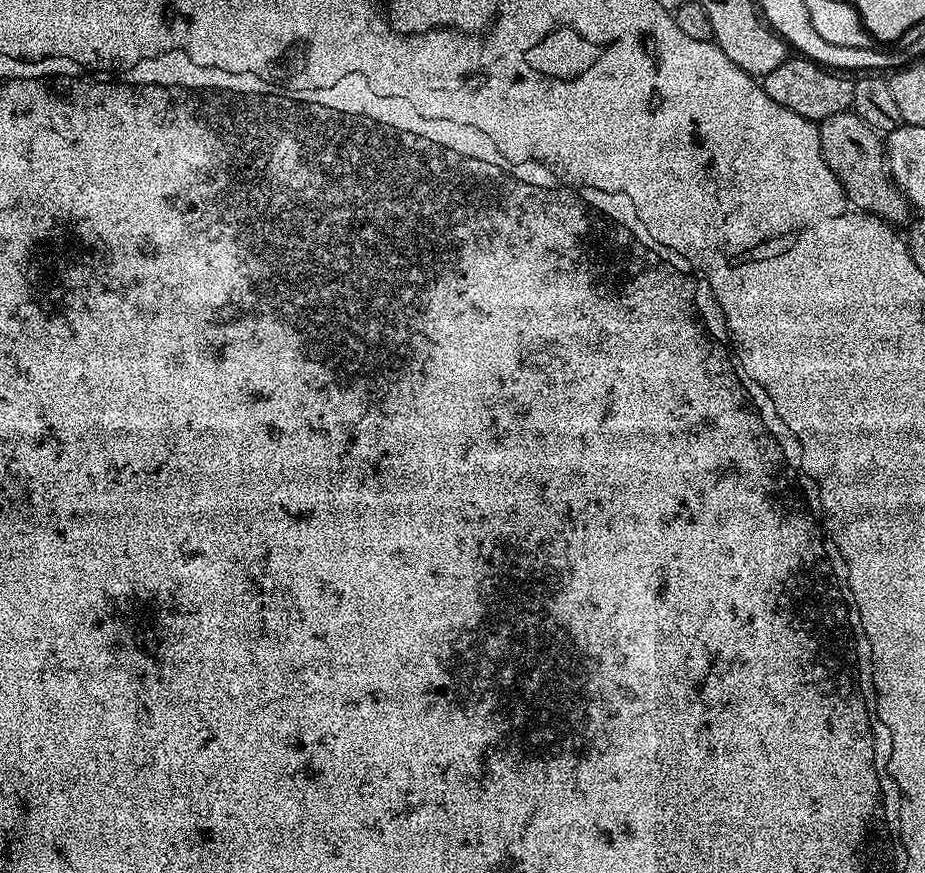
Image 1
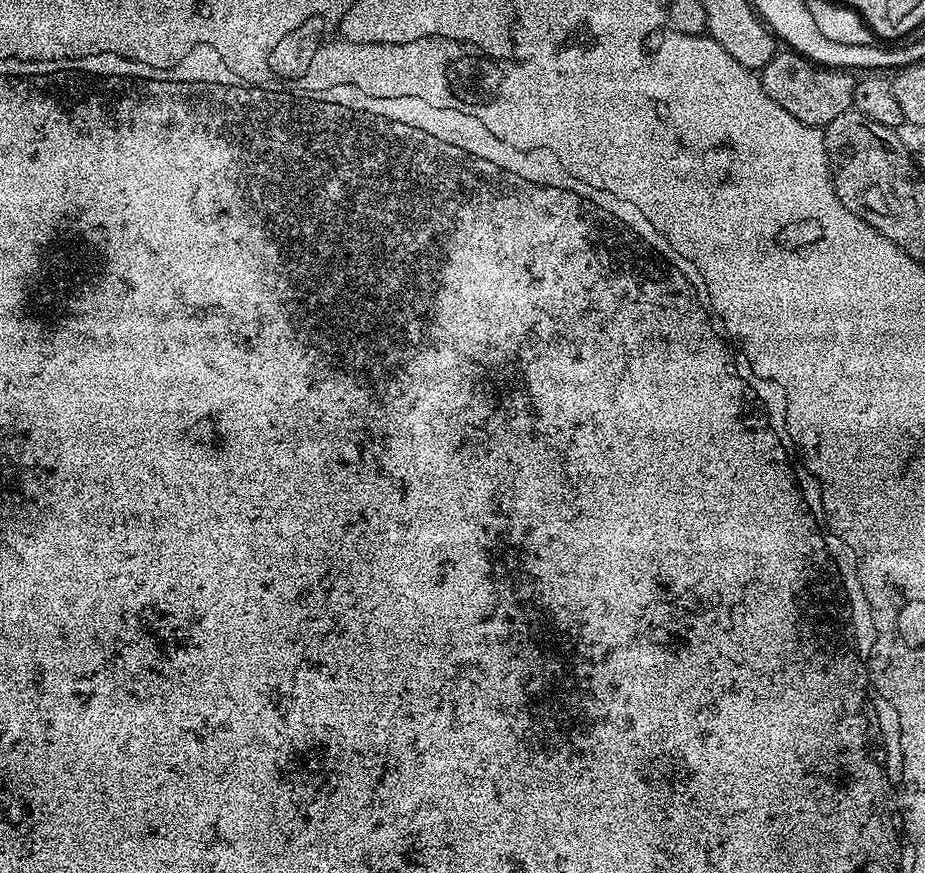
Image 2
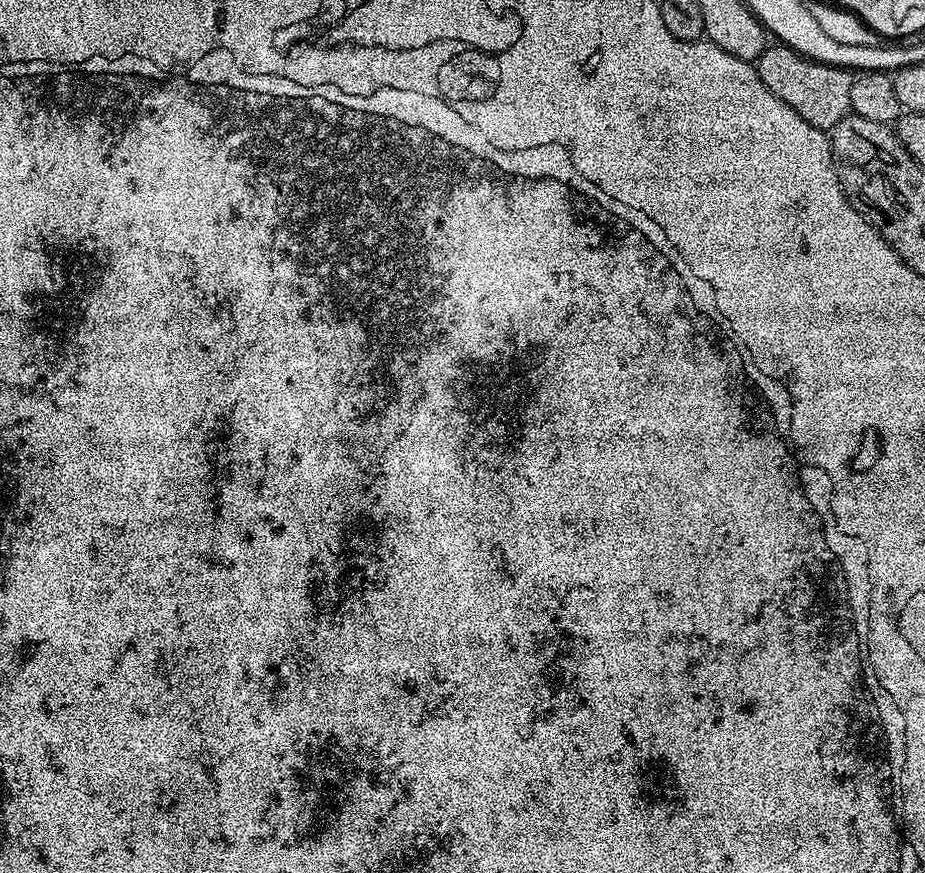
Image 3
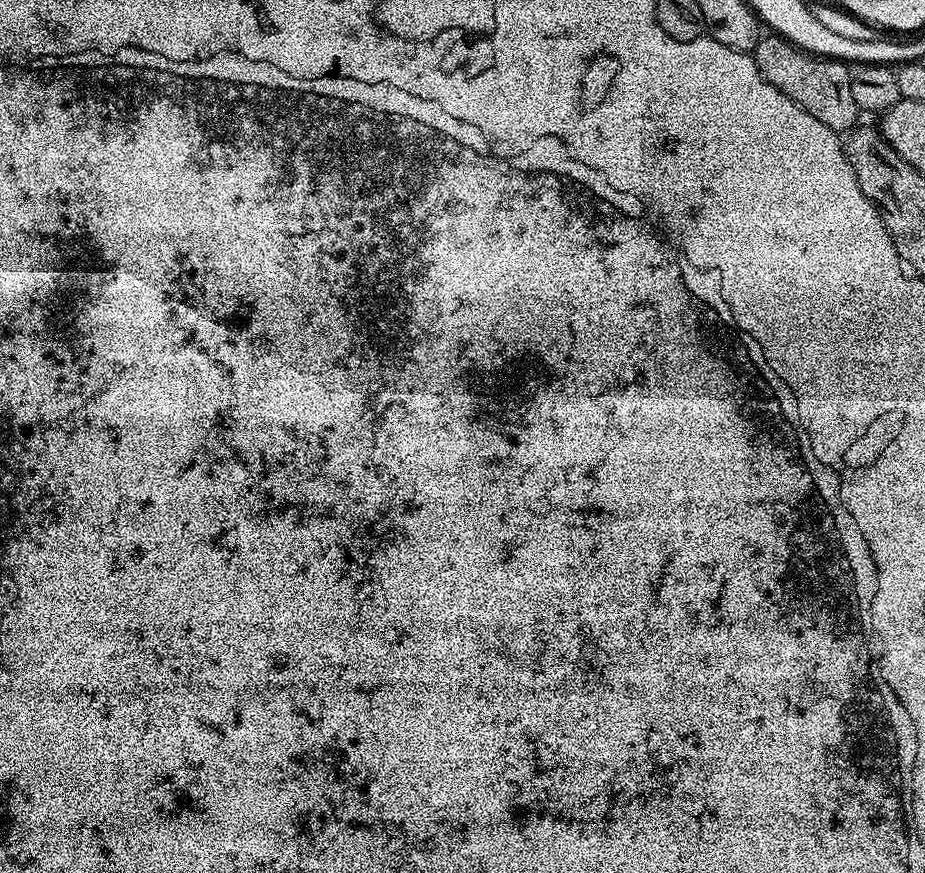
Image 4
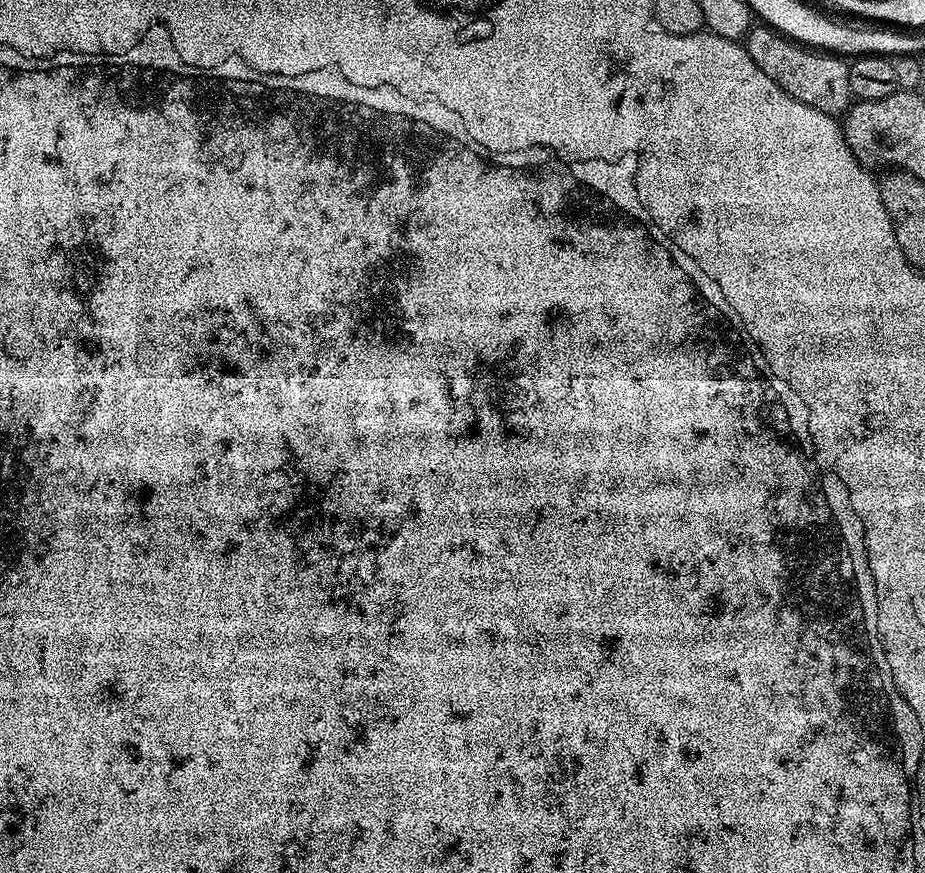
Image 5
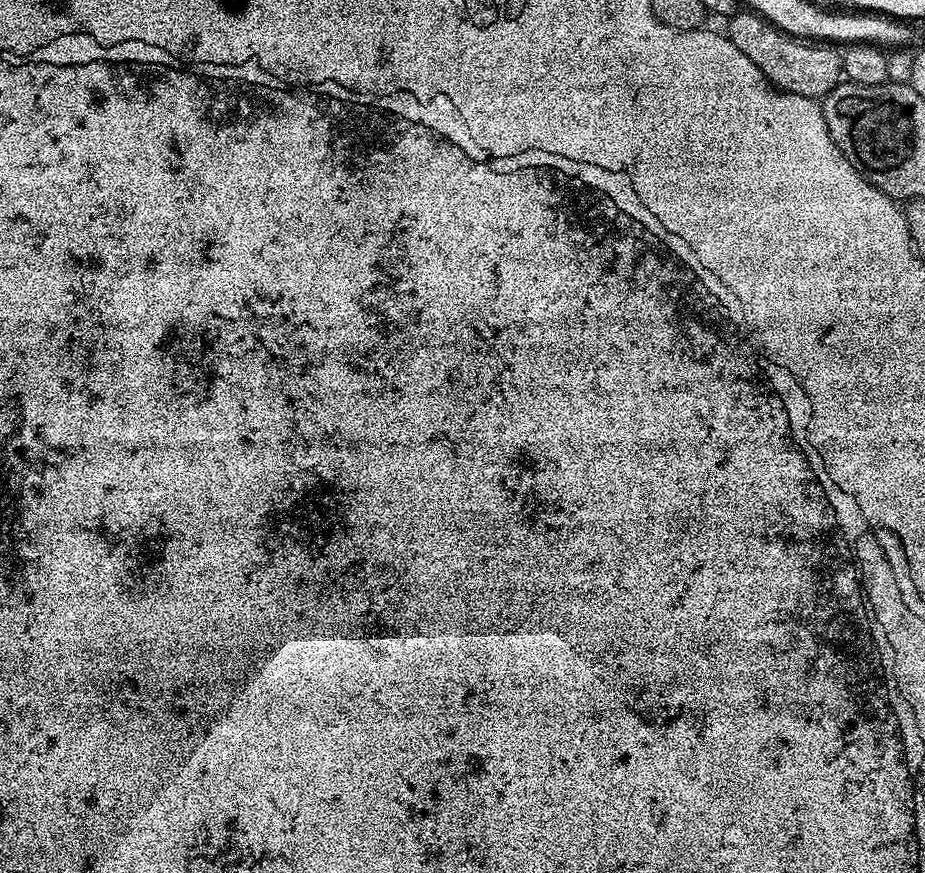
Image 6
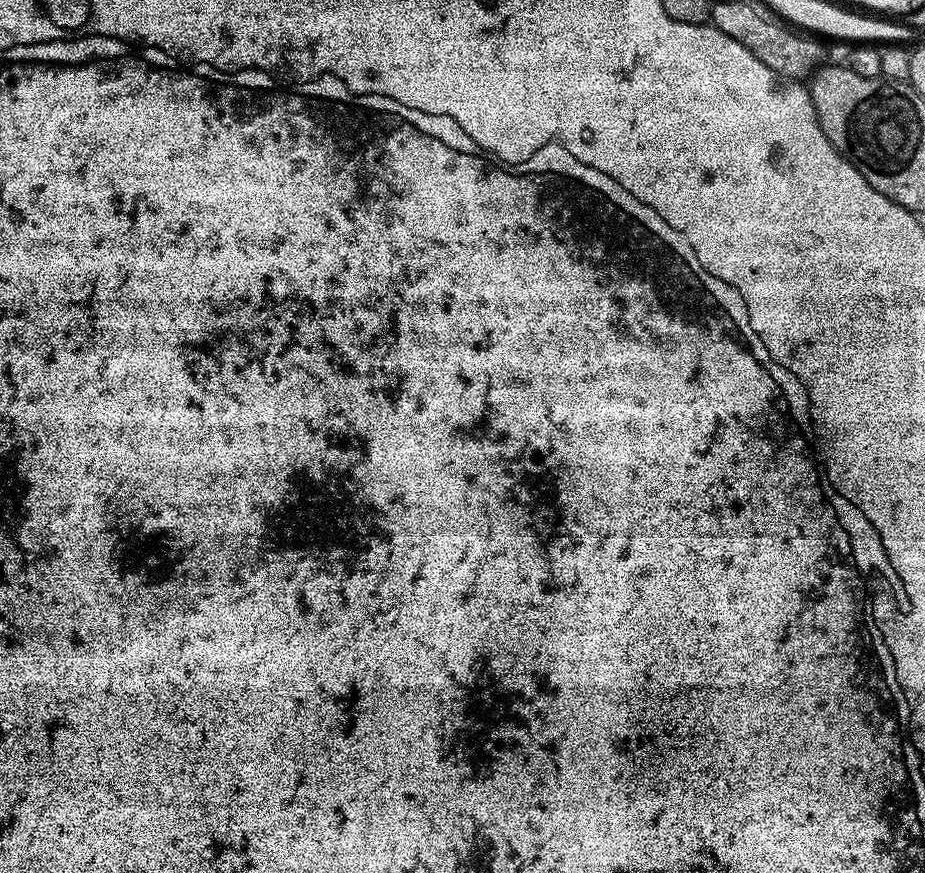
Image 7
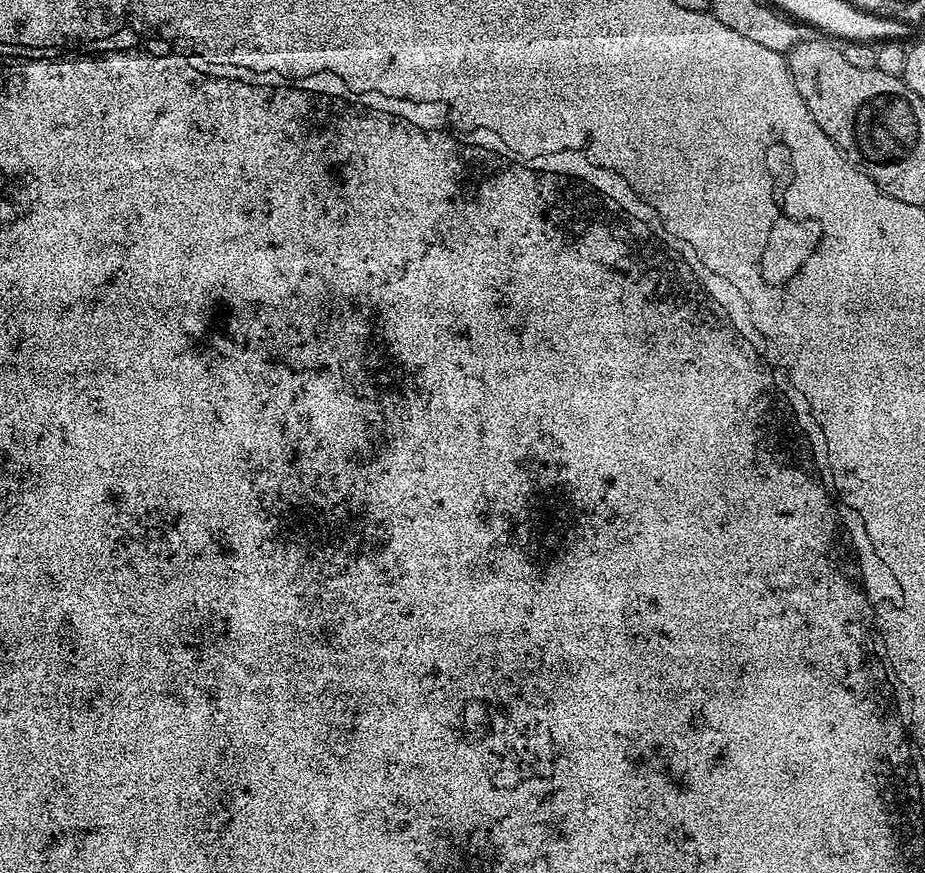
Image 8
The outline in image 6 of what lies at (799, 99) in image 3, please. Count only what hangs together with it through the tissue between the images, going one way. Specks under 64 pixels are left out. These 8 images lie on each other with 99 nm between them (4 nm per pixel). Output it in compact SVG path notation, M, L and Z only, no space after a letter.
M740 10L727 17L726 35L758 70L782 92L802 94L806 98L819 101L841 83L844 67L840 61L842 52L839 47L824 42L805 42L795 36L789 36L781 28L764 19L759 12Z

